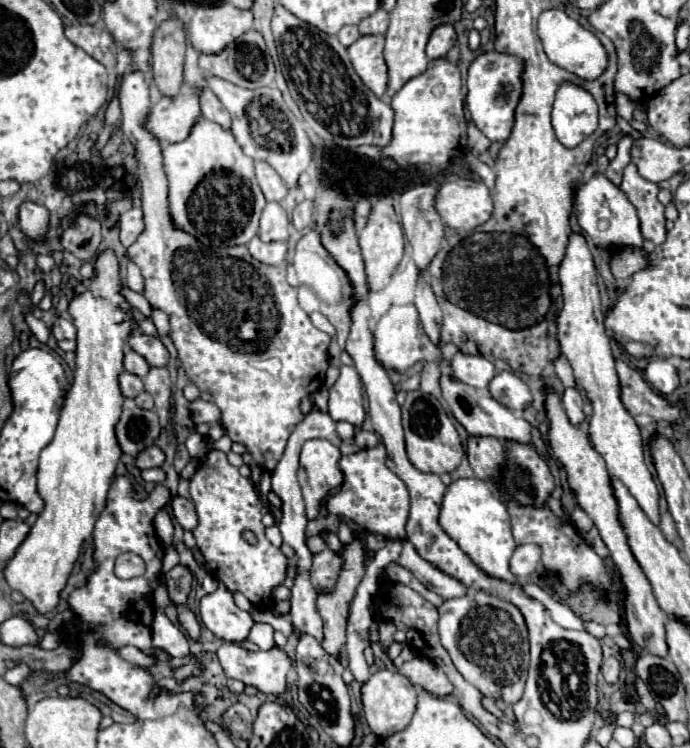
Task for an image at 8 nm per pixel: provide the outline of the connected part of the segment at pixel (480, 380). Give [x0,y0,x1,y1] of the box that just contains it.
[450,352,496,390]

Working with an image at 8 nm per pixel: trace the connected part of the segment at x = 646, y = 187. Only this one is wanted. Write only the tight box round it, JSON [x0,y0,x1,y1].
[620,162,666,244]

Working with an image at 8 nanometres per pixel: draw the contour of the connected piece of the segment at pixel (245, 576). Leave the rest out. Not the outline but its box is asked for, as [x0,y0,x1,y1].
[190,450,288,604]

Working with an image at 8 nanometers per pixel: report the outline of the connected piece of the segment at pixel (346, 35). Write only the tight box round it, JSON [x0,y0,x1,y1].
[338,26,360,48]

